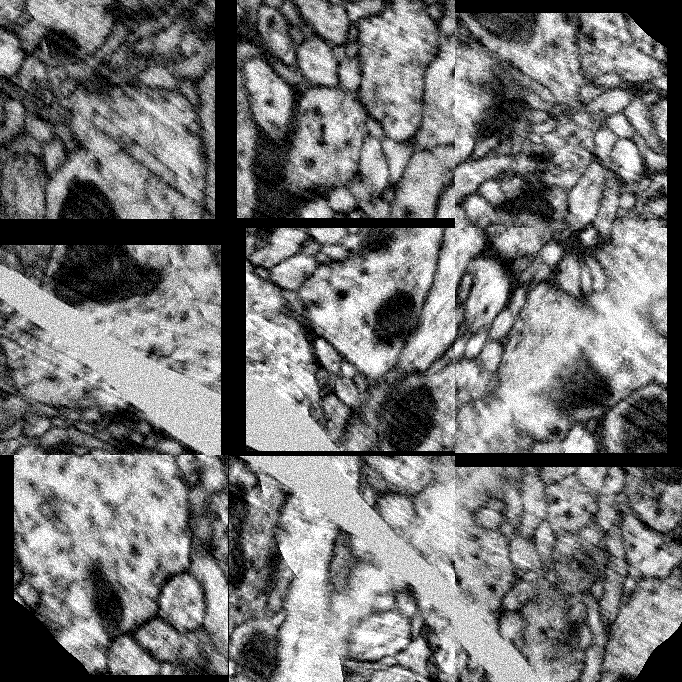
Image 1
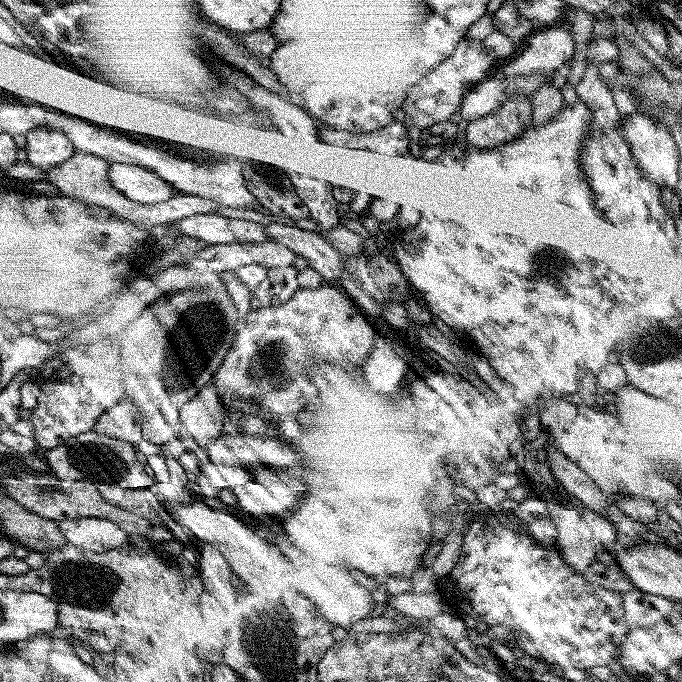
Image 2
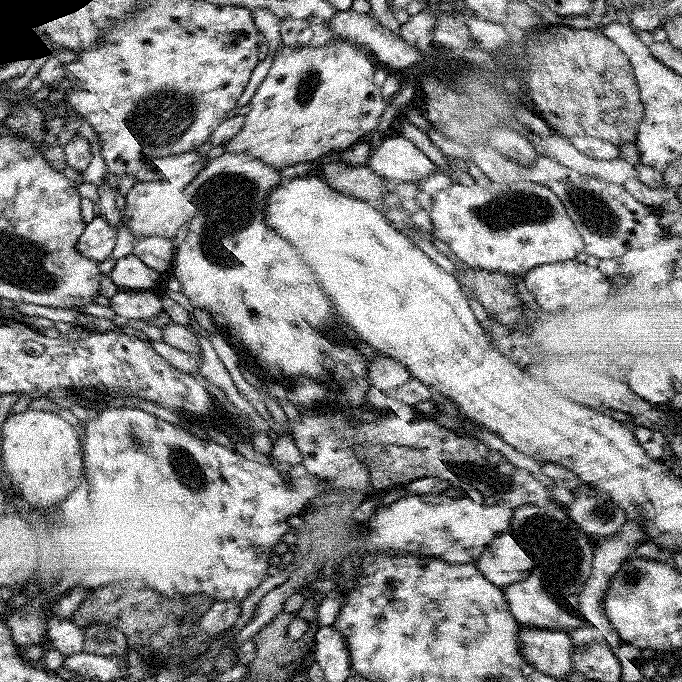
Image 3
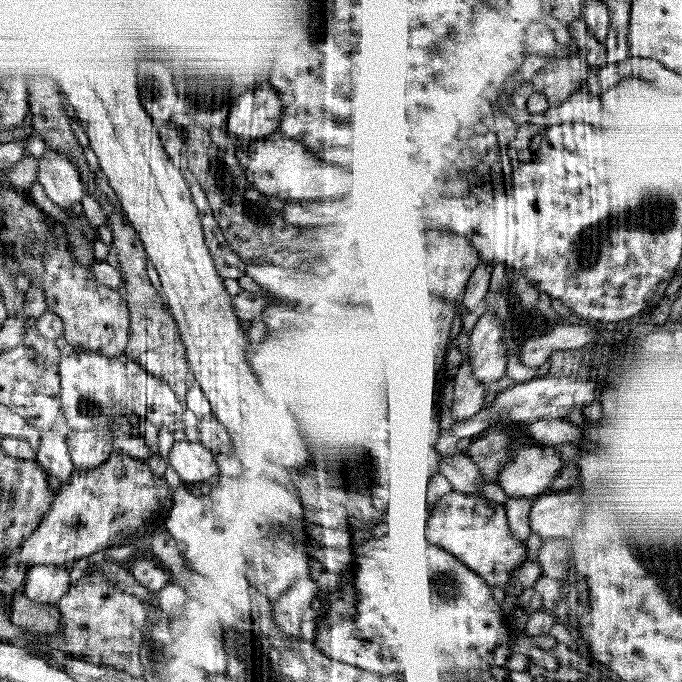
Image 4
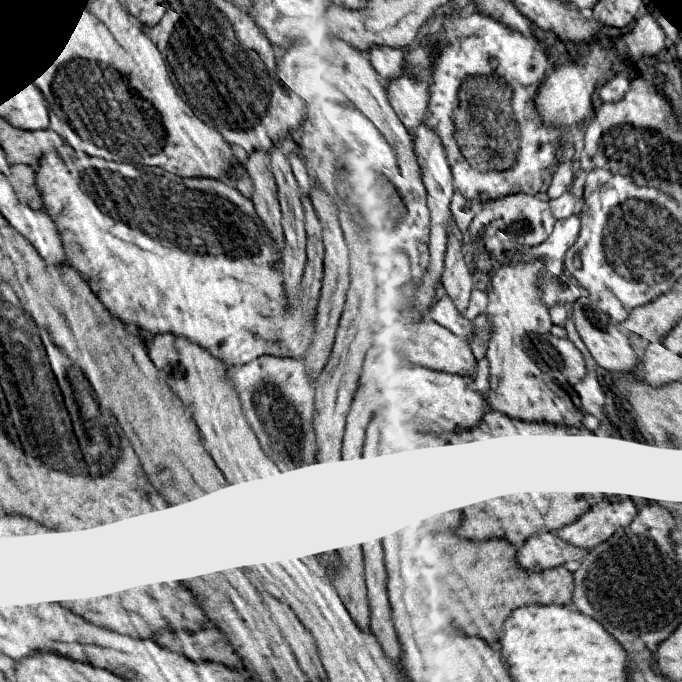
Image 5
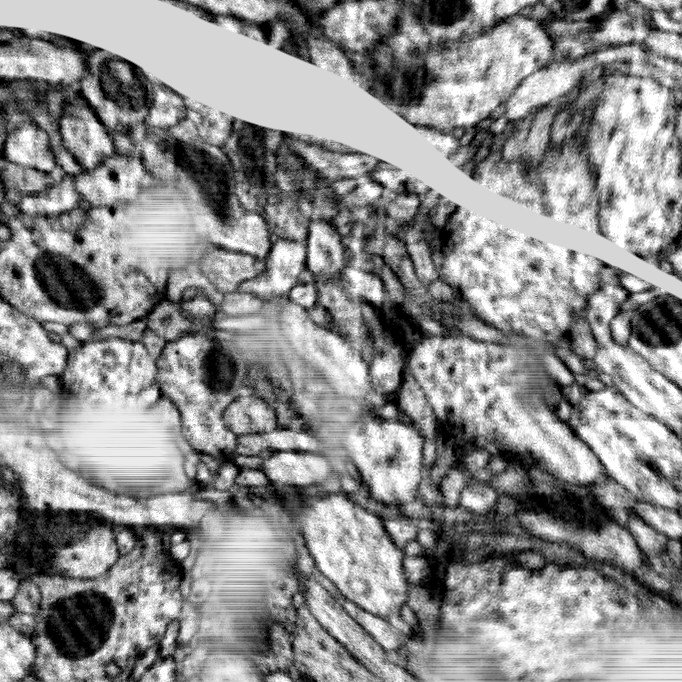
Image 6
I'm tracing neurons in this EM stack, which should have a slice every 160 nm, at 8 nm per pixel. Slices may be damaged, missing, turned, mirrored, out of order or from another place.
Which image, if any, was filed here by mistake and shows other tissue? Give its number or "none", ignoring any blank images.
5

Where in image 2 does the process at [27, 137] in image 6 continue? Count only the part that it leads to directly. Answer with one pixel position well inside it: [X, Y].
[1, 149]

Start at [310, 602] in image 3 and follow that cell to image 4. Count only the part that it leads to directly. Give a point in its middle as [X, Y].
[558, 80]

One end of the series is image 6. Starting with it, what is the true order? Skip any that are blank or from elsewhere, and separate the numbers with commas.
6, 2, 1, 4, 3

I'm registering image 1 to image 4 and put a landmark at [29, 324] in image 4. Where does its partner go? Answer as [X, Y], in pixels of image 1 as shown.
[523, 553]

